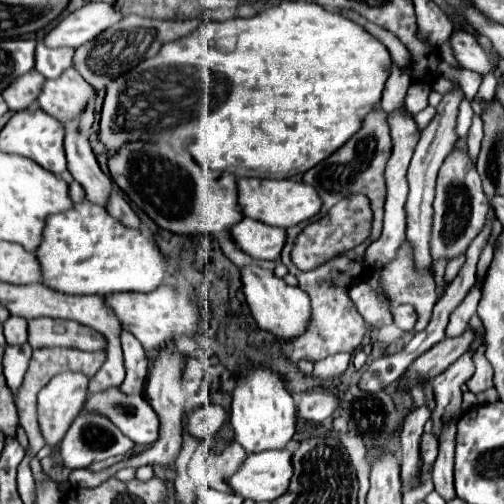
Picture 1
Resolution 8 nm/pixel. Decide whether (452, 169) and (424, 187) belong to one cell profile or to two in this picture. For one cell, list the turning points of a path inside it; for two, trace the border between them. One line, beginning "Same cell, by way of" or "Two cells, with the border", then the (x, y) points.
Two cells, with the border (432, 263), (430, 239), (432, 215), (434, 212), (432, 203), (436, 192), (436, 181), (445, 158), (455, 147)

